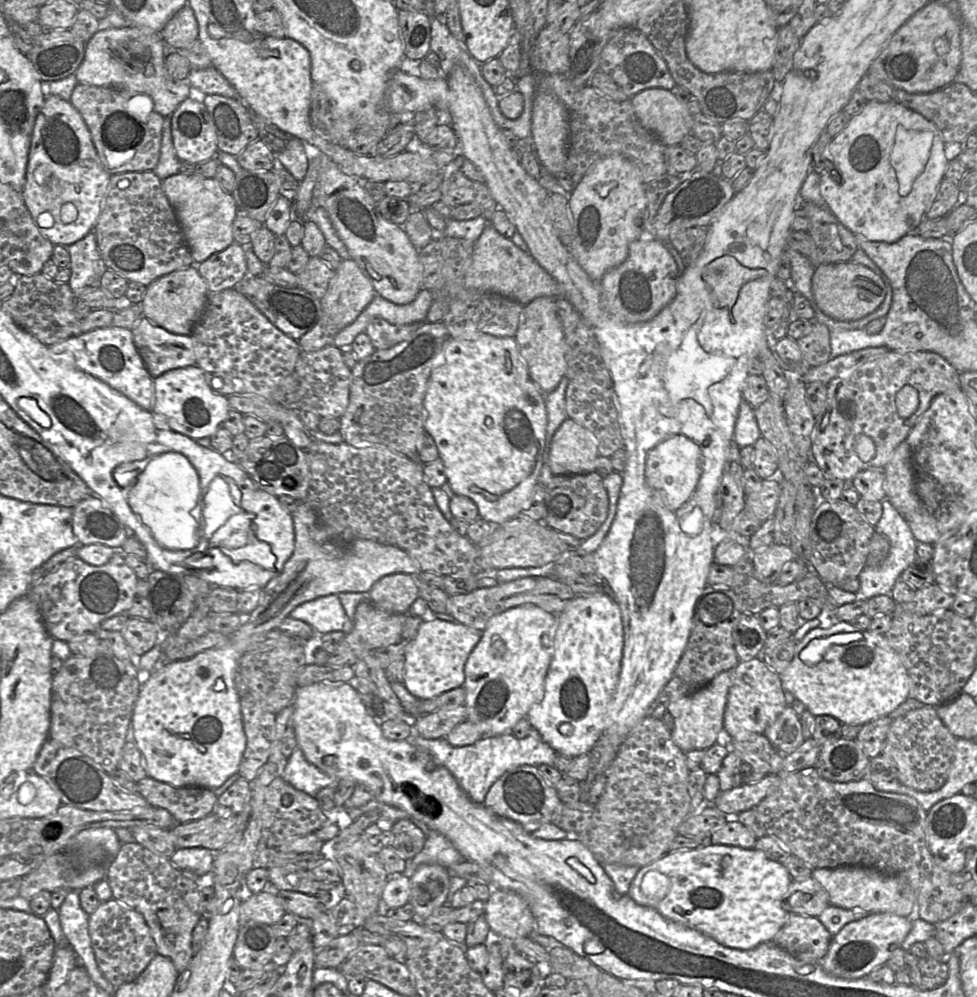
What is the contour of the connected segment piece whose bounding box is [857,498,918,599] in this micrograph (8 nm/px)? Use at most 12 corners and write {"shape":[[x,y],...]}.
{"shape":[[888,499],[875,532],[890,543],[879,565],[858,576],[859,598],[889,595],[917,557],[907,521]]}

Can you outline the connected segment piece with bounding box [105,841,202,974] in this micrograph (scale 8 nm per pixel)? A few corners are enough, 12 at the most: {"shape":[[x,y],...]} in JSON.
{"shape":[[136,841],[105,879],[143,915],[157,954],[194,956],[202,879]]}

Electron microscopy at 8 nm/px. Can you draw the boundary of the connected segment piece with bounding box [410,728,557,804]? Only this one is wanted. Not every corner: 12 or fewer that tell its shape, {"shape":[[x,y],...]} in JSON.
{"shape":[[532,728],[452,746],[413,742],[483,804],[491,786],[521,766],[554,766],[557,752]]}

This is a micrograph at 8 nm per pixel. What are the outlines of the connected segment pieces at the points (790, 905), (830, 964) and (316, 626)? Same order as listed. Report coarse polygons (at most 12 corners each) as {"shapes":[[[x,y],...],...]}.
{"shapes":[[[814,878],[792,880],[787,912],[819,916],[831,904]],[[870,913],[832,938],[823,969],[845,979],[885,965],[912,917]],[[338,595],[300,604],[289,617],[317,635],[353,628]]]}

